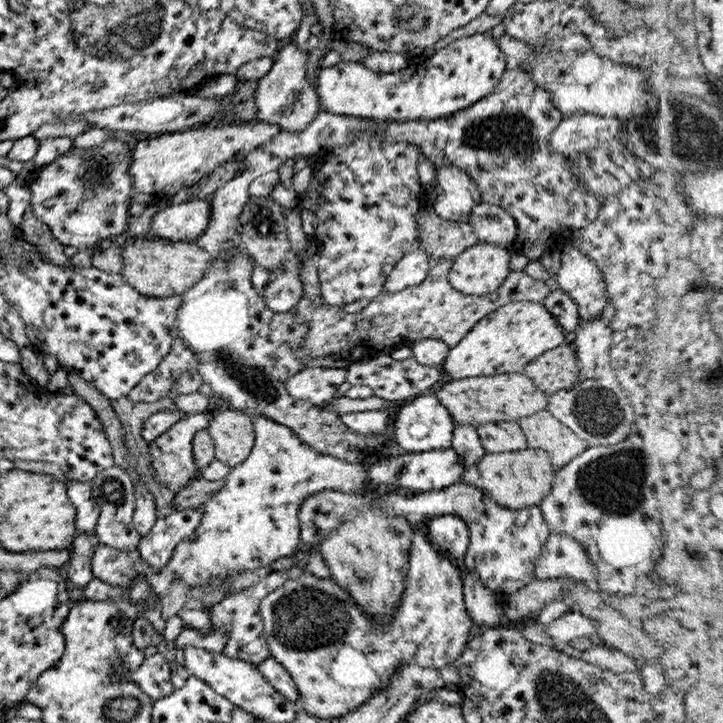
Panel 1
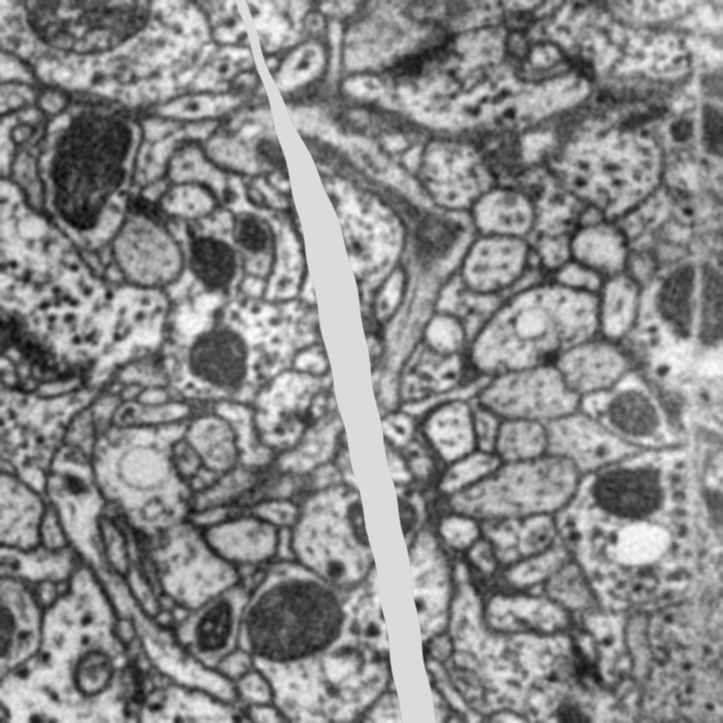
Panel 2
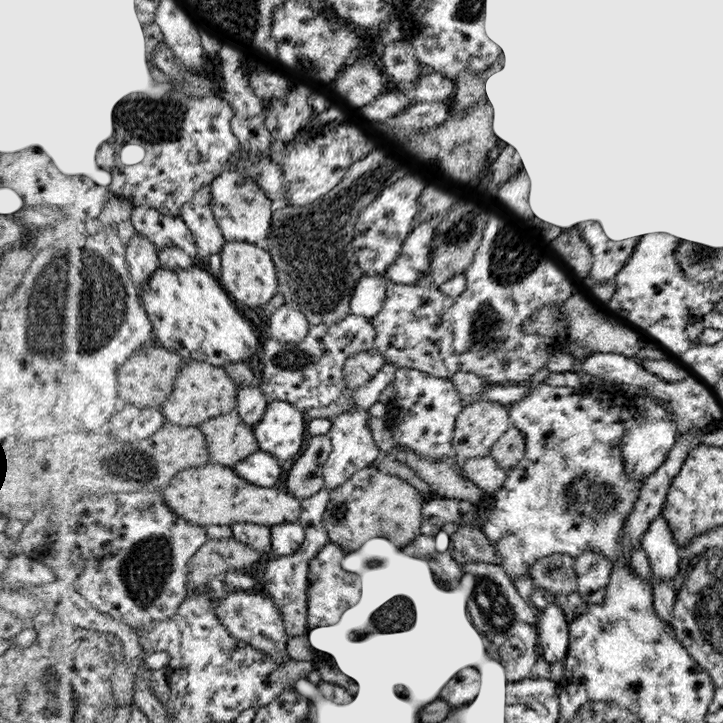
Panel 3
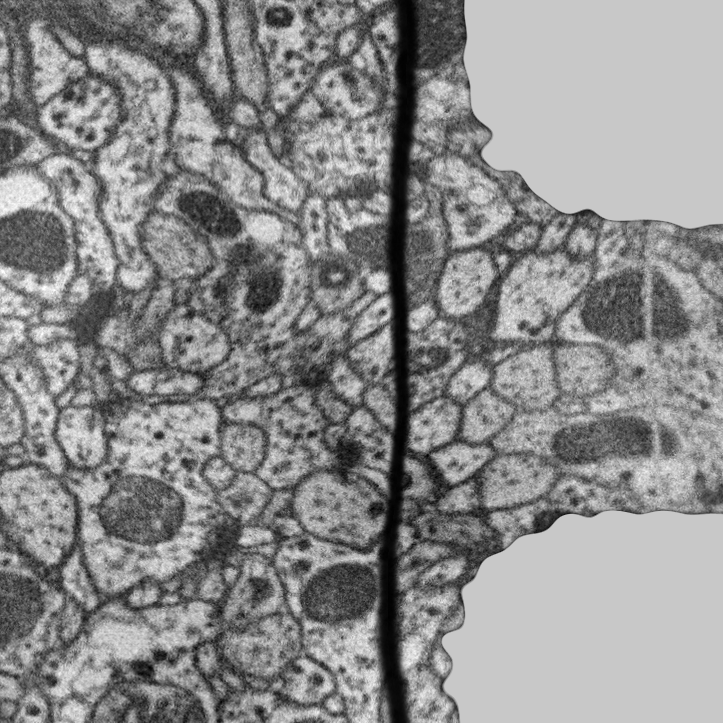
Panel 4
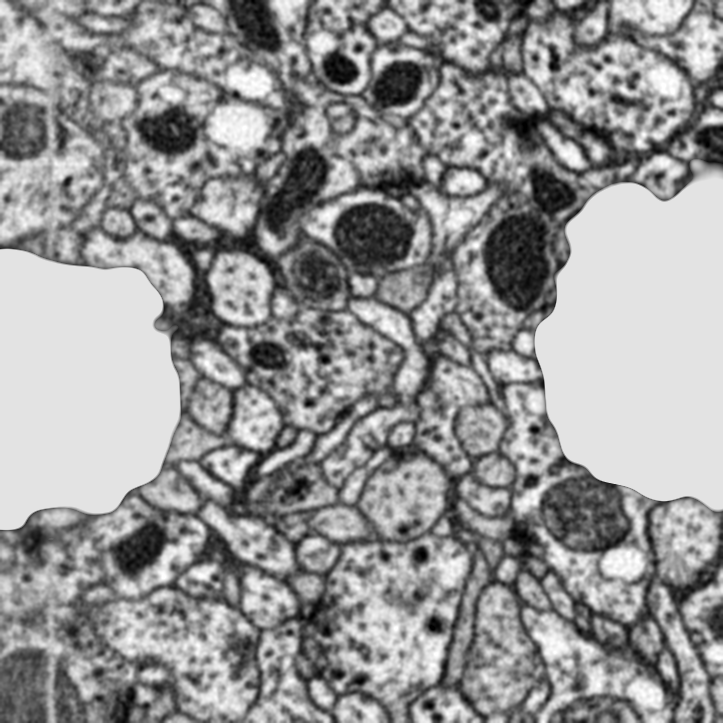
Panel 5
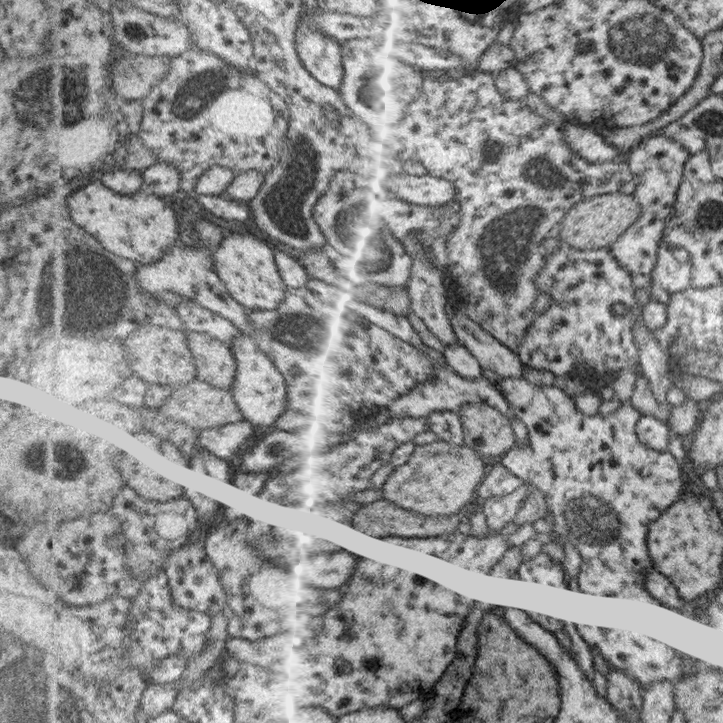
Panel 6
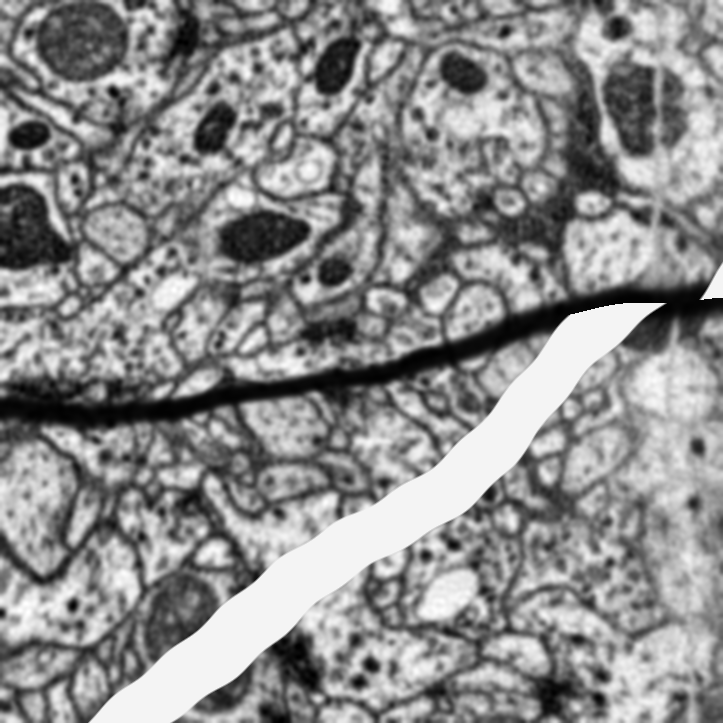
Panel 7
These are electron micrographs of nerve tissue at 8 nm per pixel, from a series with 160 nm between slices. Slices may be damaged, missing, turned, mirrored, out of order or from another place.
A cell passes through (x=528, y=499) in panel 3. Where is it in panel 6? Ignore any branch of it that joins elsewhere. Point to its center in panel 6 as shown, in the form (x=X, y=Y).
(x=599, y=485)

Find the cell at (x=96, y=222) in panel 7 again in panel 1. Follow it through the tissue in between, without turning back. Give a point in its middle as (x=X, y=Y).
(x=155, y=268)

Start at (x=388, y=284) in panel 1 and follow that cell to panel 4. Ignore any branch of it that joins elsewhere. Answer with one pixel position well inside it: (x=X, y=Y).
(x=384, y=308)

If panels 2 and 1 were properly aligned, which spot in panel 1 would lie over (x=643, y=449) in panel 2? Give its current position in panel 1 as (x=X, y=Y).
(x=609, y=448)

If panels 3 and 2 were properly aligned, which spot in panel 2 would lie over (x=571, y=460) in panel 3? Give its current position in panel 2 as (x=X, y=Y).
(x=131, y=480)

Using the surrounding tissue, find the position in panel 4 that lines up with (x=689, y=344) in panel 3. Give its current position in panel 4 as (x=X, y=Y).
(x=39, y=335)

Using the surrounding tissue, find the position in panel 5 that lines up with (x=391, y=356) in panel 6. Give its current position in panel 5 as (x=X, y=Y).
(x=385, y=357)

